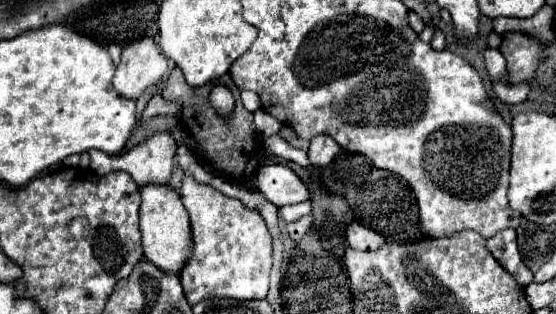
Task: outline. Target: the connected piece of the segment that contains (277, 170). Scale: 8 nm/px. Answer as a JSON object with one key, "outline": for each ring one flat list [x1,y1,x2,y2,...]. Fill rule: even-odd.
{"outline":[[282,164,260,166,254,184,274,206,310,200,310,190,306,188,306,184,298,178,298,174,292,168]]}

